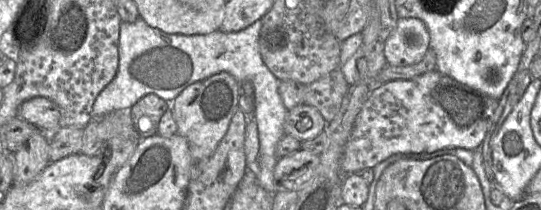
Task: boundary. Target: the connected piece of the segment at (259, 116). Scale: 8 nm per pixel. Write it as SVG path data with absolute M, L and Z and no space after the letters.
M140 17L133 23L122 22L119 30L119 64L113 80L107 84L96 97L92 106L93 118L101 118L117 110L128 110L141 98L148 94L155 94L167 103L172 103L188 86L205 80L217 73L227 72L240 84L244 81L252 83L254 88L254 120L249 120L245 129L244 151L246 167L250 174L257 178L257 183L266 191L276 194L278 191L273 177L274 166L277 162L276 145L284 137L283 125L287 114L278 92L278 79L263 63L259 52L259 33L261 20L255 21L246 29L224 33L215 31L205 35L168 34L152 28Z

